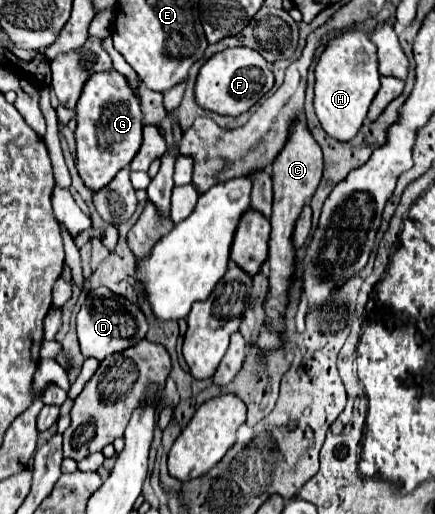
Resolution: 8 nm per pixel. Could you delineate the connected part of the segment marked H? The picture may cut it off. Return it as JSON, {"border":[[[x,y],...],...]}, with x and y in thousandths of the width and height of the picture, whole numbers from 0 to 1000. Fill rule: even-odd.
{"border":[[[789,62],[775,74],[752,82],[752,93],[733,109],[724,132],[724,222],[743,245],[743,253],[770,272],[807,272],[821,265],[834,233],[844,230],[844,214],[853,195],[871,175],[871,140],[867,140],[867,109],[862,86],[848,78],[839,62]]]}

